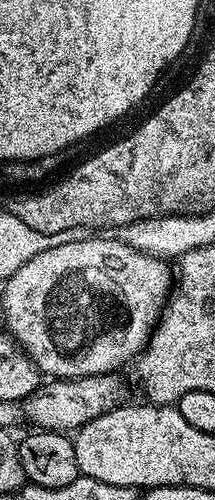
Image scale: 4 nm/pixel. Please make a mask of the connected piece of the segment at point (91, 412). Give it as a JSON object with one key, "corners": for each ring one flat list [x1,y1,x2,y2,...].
{"corners":[[113,374,104,376,83,376,80,380,54,379,42,383,37,391,31,393,23,402,23,416,33,423,32,427,46,432,76,433,87,422,102,416,104,412,118,407,122,403,121,395,125,388]]}

